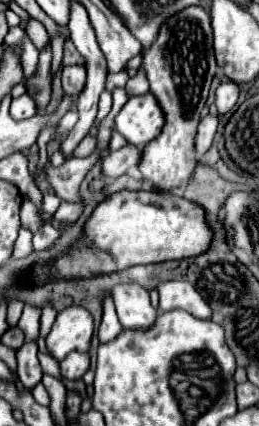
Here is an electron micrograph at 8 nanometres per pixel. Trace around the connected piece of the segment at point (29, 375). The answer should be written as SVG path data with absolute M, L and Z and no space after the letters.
M30 341L24 343L18 351L16 351L16 361L18 361L18 379L26 389L32 389L36 383L40 383L42 379L42 367L38 363L38 343Z

